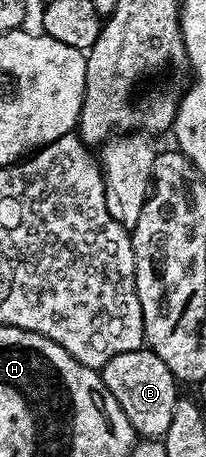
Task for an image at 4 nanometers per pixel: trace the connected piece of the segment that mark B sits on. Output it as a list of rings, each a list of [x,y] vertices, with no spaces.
[[[141,349],[130,353],[118,353],[118,357],[110,357],[104,367],[99,368],[100,379],[110,389],[114,401],[122,405],[122,413],[130,421],[137,436],[148,441],[159,440],[170,429],[170,413],[174,413],[174,405],[178,398],[177,379],[166,369],[162,357],[153,351]]]

